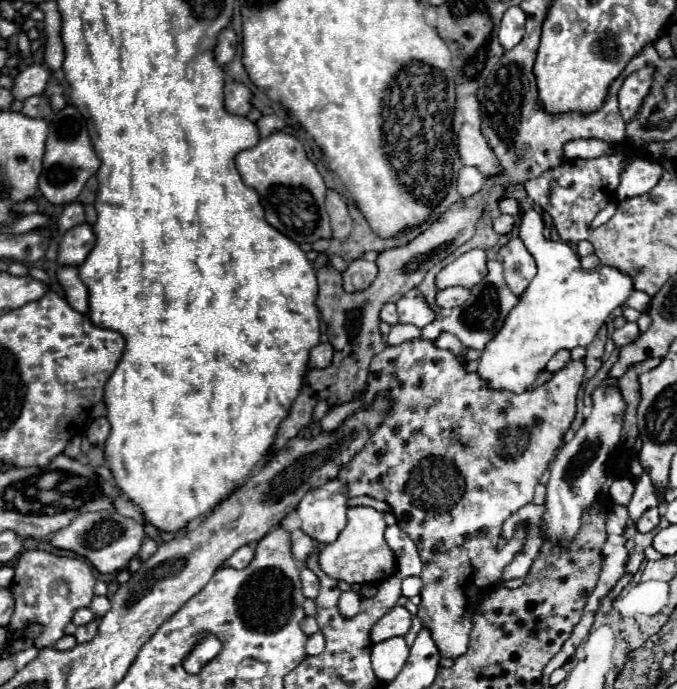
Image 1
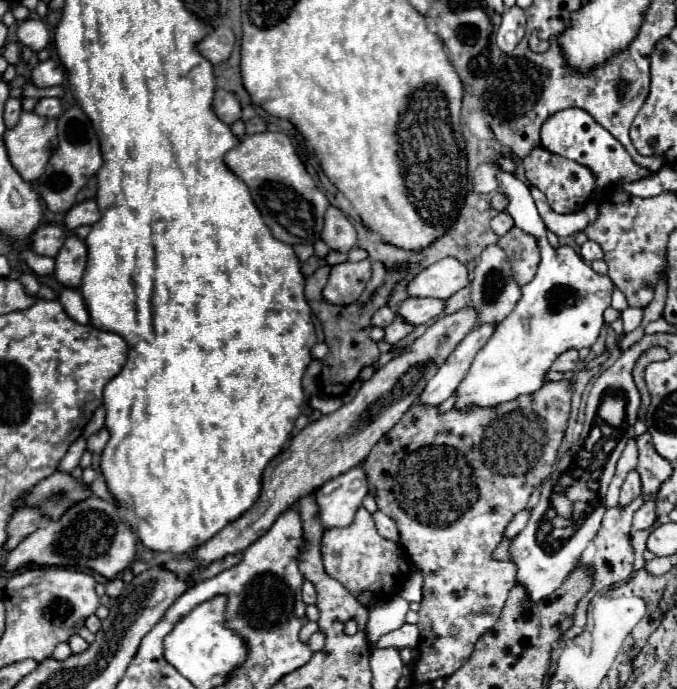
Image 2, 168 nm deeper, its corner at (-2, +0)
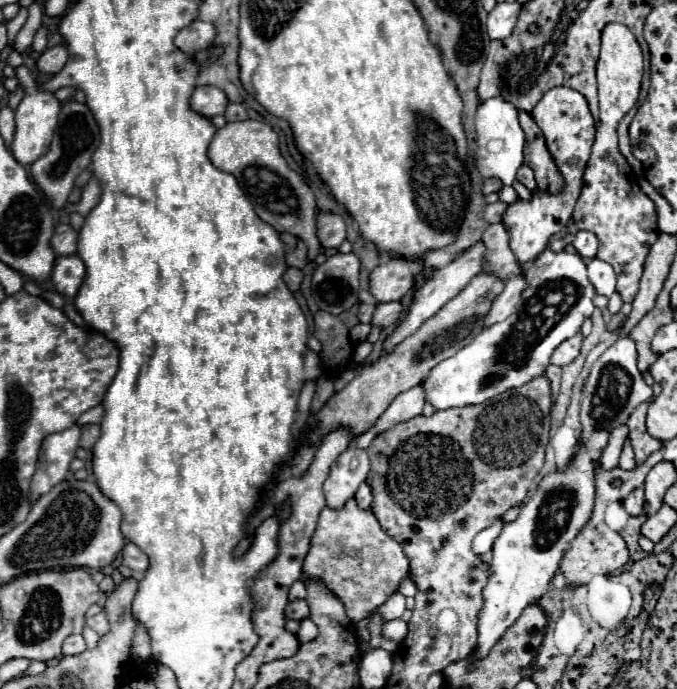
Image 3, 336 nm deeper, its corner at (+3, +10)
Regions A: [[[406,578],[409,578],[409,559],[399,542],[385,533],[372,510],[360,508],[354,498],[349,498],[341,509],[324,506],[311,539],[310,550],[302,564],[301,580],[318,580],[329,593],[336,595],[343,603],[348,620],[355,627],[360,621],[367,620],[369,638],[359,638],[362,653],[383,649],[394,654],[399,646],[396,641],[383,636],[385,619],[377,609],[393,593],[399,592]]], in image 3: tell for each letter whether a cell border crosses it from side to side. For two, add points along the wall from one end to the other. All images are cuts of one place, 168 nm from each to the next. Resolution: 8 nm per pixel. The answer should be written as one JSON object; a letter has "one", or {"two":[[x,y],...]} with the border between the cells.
{"A":"one"}

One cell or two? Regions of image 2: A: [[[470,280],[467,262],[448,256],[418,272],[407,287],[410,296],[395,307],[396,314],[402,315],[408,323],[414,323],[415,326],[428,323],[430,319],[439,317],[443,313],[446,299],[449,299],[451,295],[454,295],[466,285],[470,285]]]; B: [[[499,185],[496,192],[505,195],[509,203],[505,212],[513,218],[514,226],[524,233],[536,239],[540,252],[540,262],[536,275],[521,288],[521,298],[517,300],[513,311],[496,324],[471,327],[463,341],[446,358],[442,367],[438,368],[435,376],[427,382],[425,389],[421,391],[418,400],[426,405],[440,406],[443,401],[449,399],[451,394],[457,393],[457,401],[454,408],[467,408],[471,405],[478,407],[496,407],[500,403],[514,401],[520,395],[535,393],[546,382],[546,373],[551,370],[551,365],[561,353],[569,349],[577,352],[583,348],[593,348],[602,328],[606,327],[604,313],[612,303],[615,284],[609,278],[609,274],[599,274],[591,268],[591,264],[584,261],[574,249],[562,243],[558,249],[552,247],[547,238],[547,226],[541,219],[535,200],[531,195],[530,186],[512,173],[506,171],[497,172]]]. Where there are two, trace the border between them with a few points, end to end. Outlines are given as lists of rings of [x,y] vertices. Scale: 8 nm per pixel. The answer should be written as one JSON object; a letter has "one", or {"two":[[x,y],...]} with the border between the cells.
{"A":{"two":[[409,296],[429,296],[445,300]]},"B":{"two":[[496,326],[484,345],[474,355],[470,367],[456,386],[456,391]]}}

